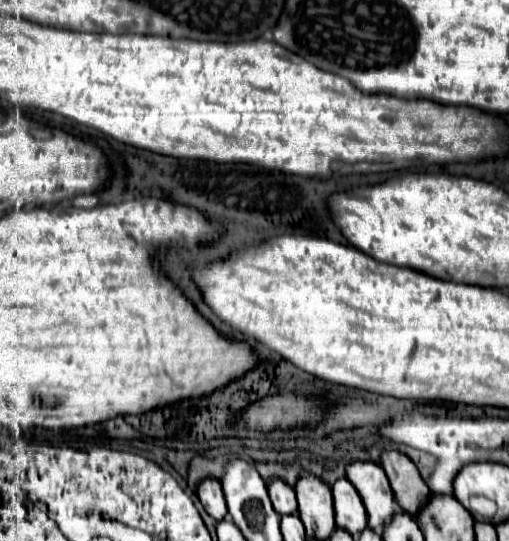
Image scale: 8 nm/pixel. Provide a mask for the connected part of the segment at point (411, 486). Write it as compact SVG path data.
M386 451L382 453L382 467L390 479L402 511L416 517L418 509L422 509L422 505L426 505L430 499L430 489L420 477L416 465L398 451Z

